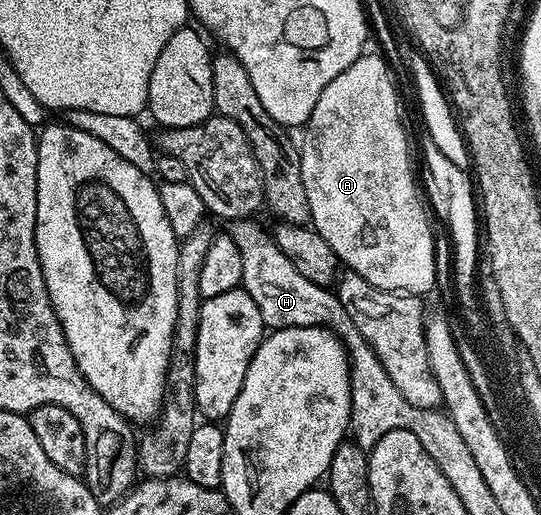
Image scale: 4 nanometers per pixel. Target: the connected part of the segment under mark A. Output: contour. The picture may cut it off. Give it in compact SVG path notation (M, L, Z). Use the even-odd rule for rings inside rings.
M365 53L359 55L350 65L350 69L342 69L326 89L322 89L322 97L318 97L318 105L314 105L314 113L309 117L306 130L303 132L304 143L300 147L300 172L302 173L302 185L306 189L306 201L310 205L310 223L316 228L316 232L334 249L341 264L347 270L358 273L370 285L374 285L383 291L403 291L410 295L427 296L426 293L436 283L436 243L432 240L432 227L428 224L428 215L424 212L426 203L420 200L416 192L416 179L412 176L412 163L408 160L408 135L404 132L404 123L400 120L400 95L396 92L396 79L392 76L389 60L383 54L371 55Z

